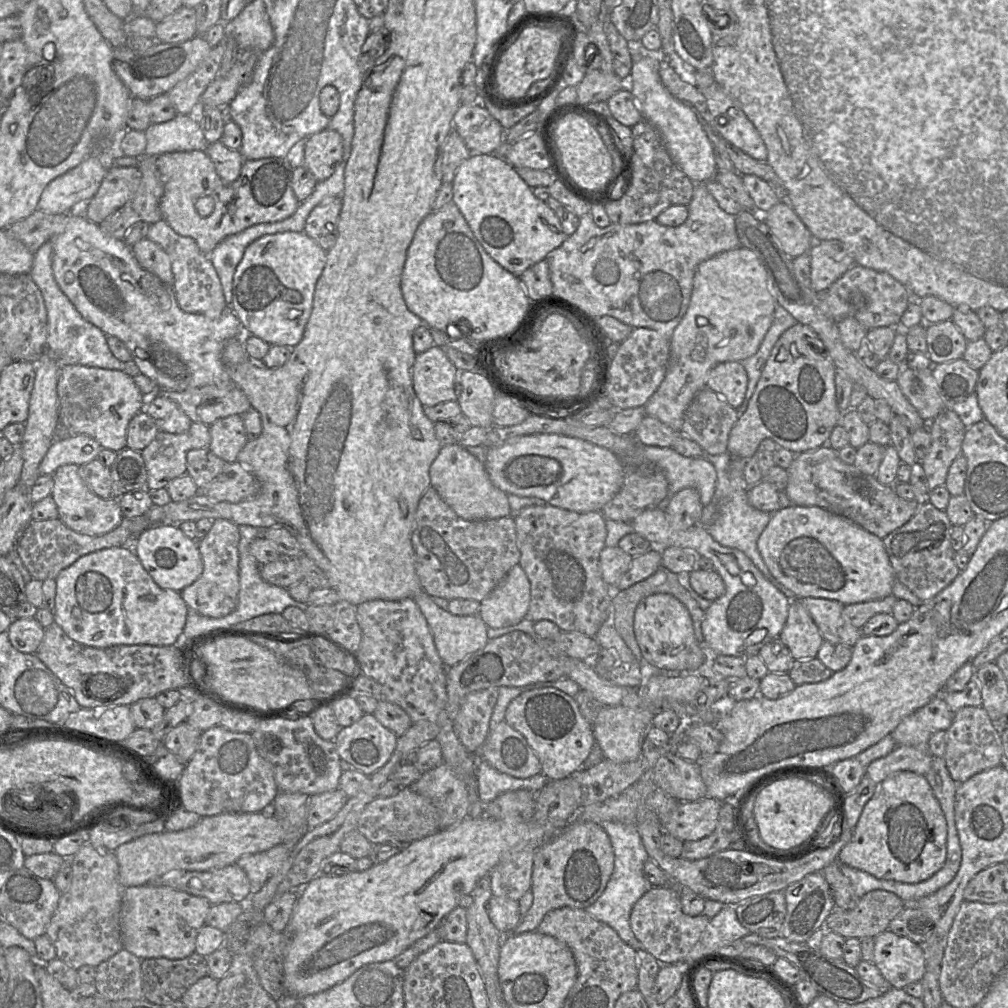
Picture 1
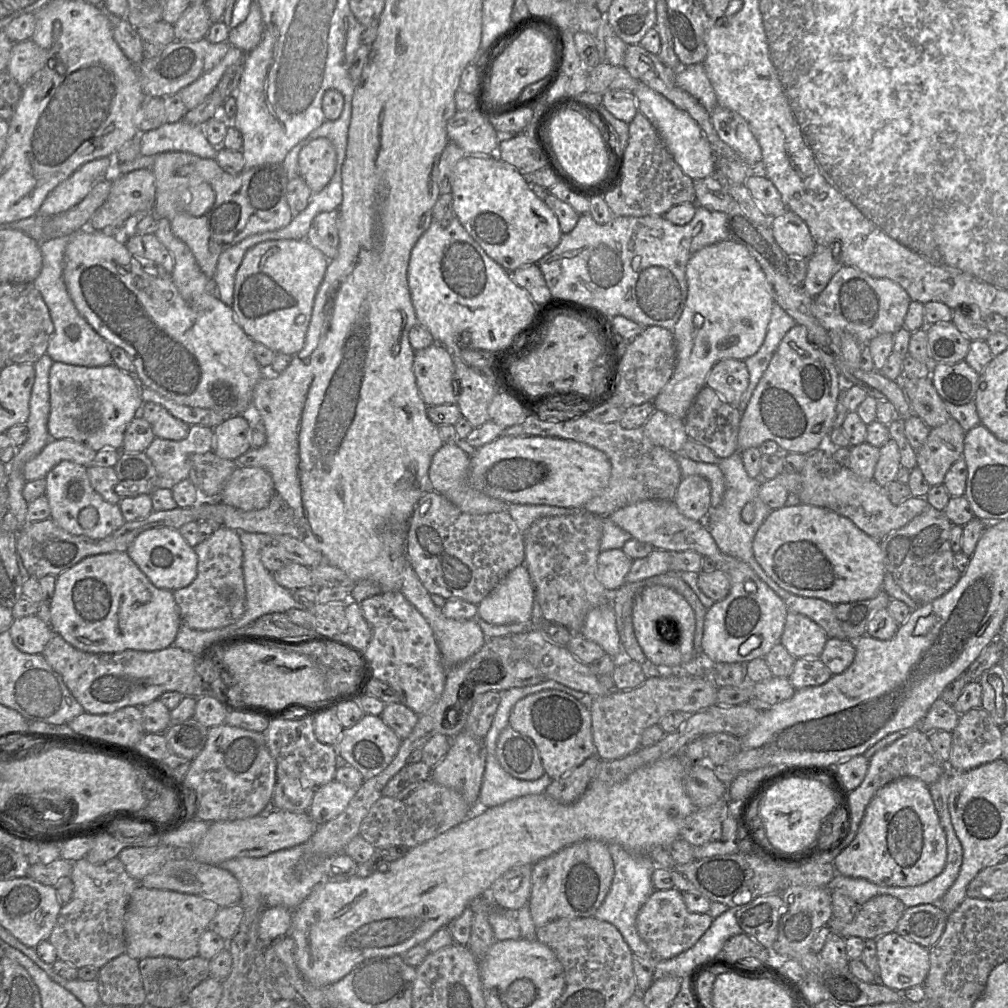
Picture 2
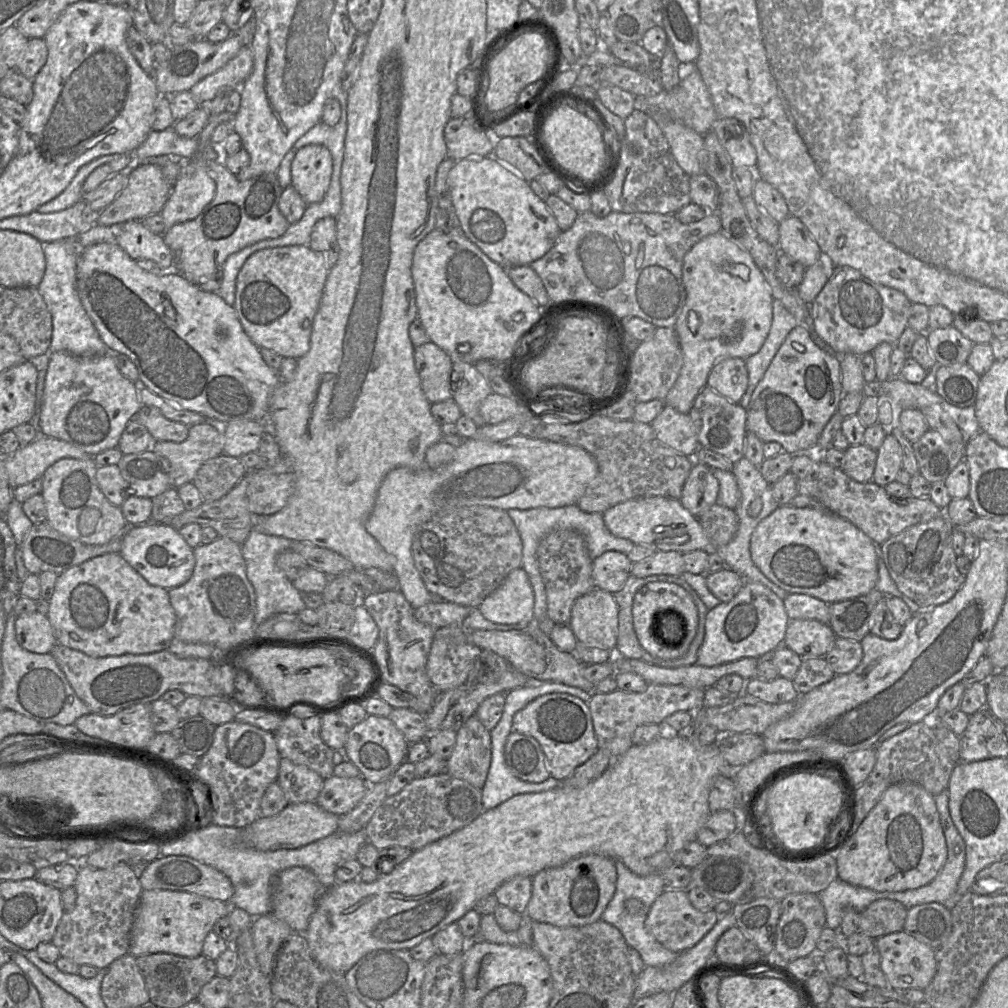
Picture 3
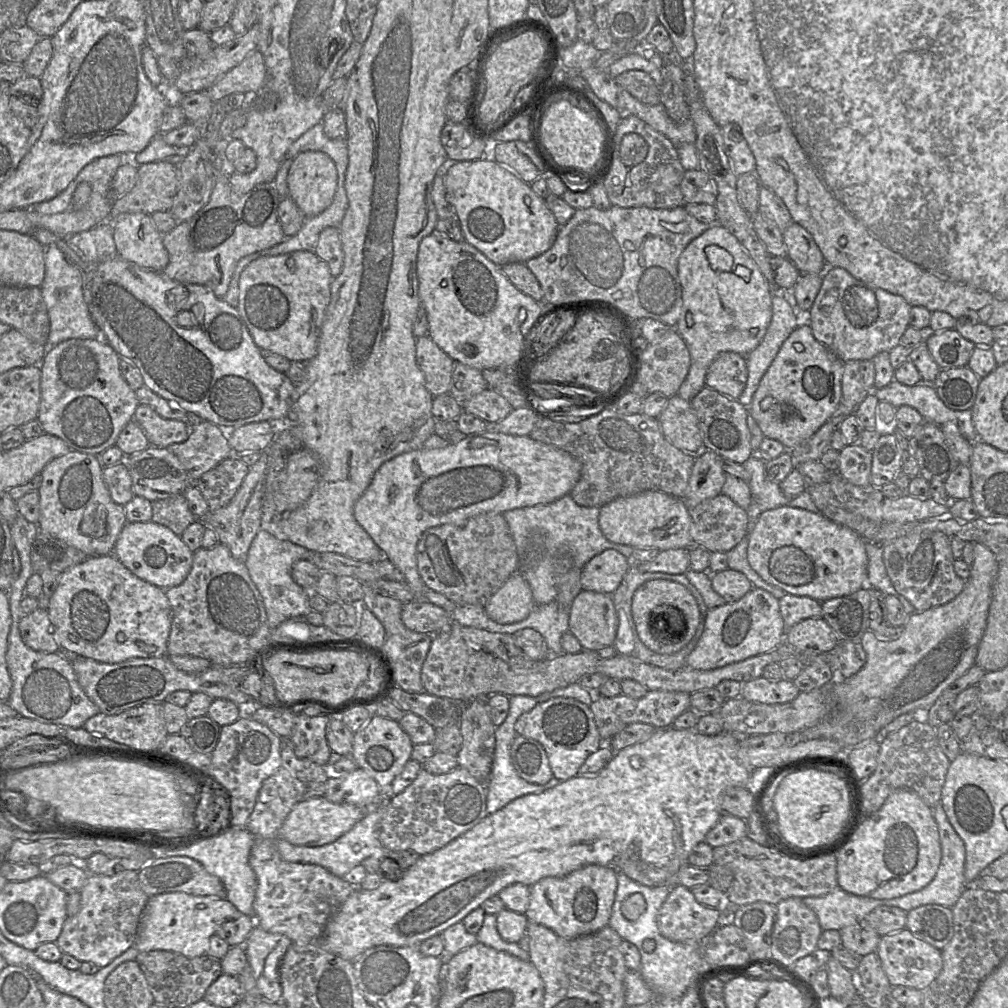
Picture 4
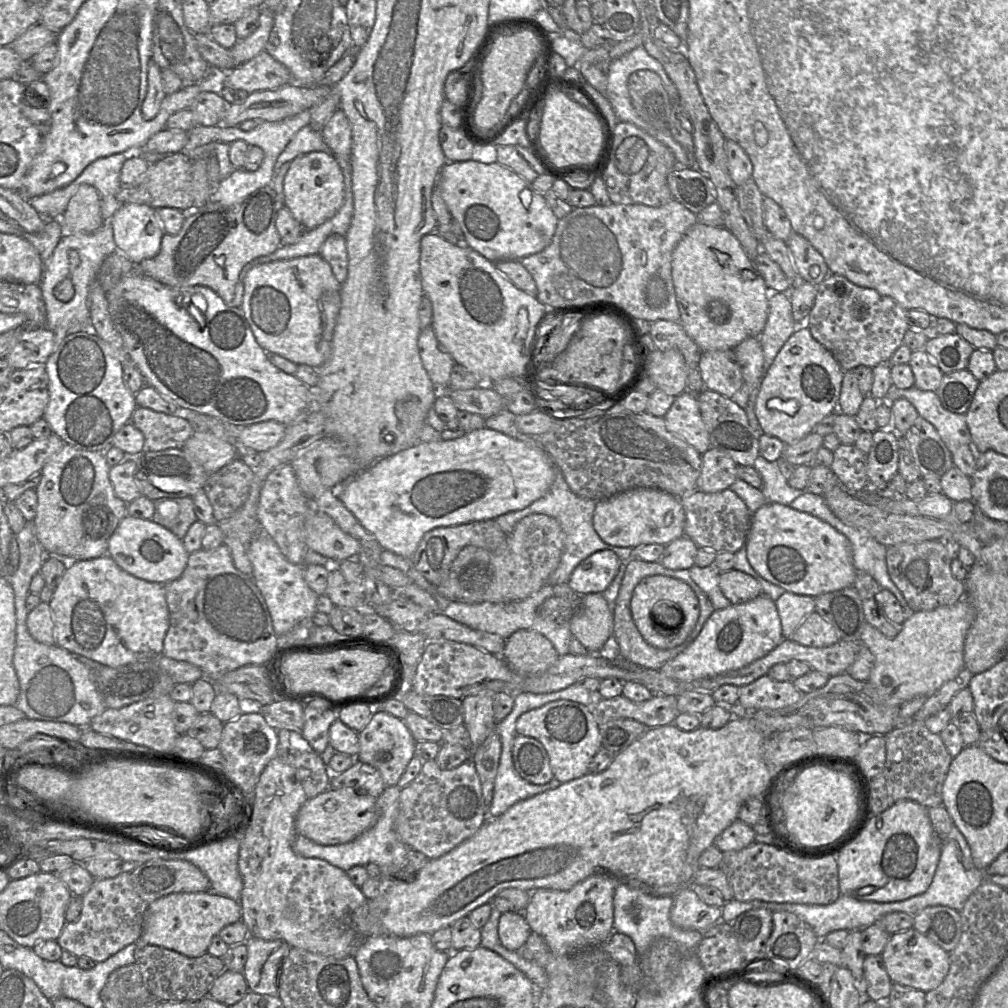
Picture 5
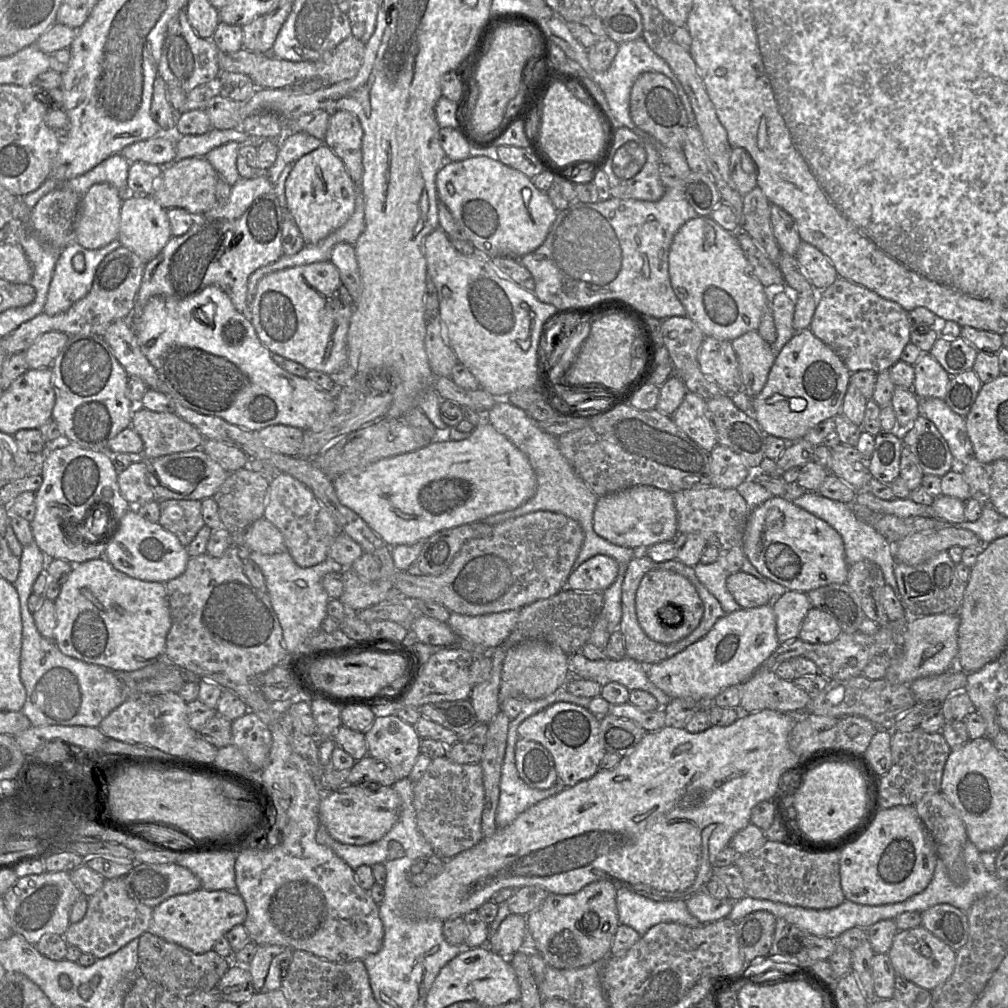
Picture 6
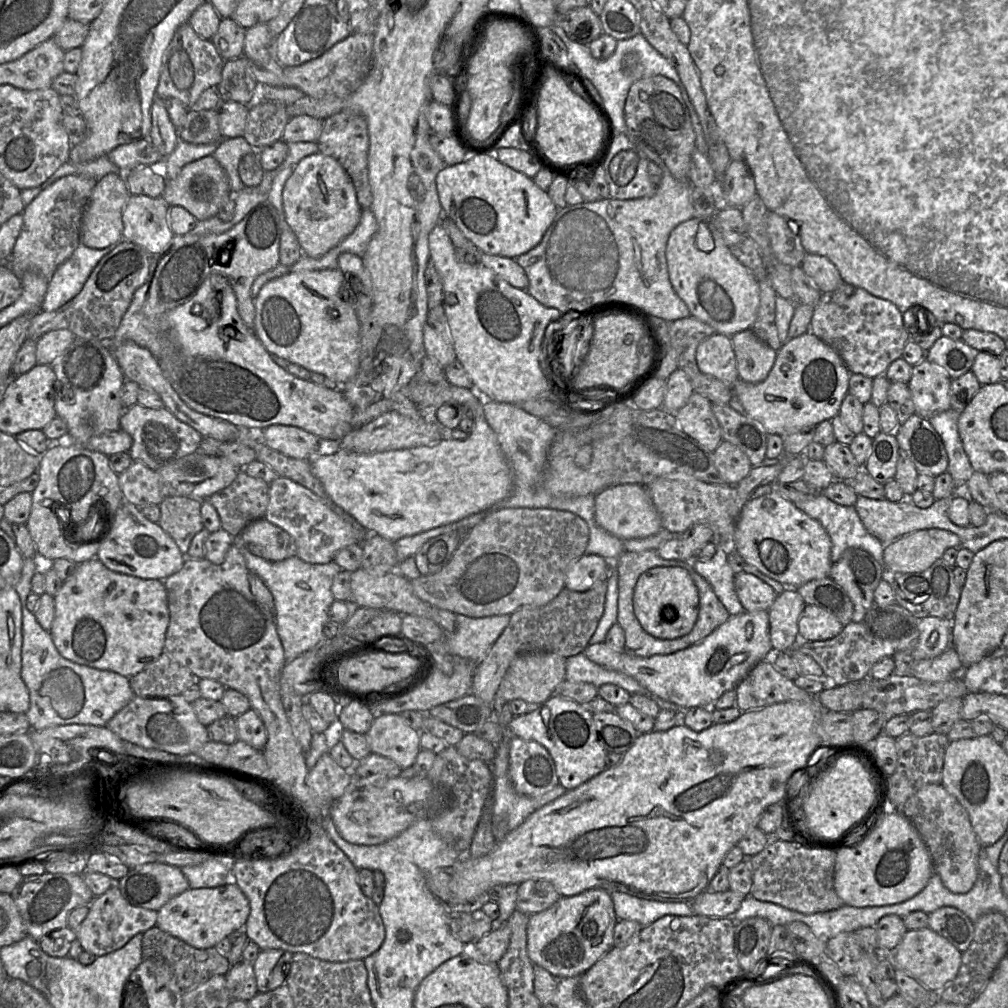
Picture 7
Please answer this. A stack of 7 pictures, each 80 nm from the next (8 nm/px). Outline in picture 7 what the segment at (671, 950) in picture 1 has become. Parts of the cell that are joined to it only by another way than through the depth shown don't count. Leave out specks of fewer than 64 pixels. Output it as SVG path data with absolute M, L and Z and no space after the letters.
M730 889L725 892L706 890L692 901L687 902L690 902L694 915L726 918L733 916L745 897L741 893Z

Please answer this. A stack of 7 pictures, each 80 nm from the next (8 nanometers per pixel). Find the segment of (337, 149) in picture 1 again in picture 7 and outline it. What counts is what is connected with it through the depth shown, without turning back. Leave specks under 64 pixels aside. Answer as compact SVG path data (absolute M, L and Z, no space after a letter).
M320 151L297 163L285 182L282 198L286 225L295 233L303 254L311 258L337 246L360 222L362 208L352 179L335 158Z

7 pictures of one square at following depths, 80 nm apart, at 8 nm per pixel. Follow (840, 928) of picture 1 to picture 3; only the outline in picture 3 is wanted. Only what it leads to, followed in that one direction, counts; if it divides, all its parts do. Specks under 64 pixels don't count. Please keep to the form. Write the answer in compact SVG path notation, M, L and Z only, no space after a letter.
M880 899L860 912L857 933L873 939L903 930L908 909L898 901Z

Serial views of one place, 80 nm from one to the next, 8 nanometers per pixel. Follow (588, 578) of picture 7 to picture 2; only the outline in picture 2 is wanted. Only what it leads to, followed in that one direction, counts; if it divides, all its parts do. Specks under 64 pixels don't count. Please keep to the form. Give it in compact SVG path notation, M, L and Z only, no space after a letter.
M622 548L600 552L597 560L597 577L610 594L625 583L632 562Z

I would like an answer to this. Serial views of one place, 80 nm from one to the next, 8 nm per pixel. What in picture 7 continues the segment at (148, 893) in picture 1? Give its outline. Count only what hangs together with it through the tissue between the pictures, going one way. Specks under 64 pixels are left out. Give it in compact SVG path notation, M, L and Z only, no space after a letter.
M233 881L212 888L189 888L171 898L158 911L156 926L187 944L206 949L215 947L223 938L243 929L250 912L248 898Z

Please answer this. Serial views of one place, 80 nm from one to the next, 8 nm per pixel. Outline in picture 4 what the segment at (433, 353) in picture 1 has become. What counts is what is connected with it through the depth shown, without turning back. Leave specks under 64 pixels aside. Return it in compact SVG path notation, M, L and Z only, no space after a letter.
M425 335L416 339L416 362L424 374L426 387L433 397L444 395L450 392L452 371L455 363L460 362L455 362L449 355L440 349L437 344L429 337L429 335Z

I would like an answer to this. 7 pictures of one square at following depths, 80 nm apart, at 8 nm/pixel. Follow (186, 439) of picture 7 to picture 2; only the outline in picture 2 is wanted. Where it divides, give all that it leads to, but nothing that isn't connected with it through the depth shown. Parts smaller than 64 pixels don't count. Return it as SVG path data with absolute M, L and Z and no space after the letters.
M144 402L139 414L150 423L155 437L179 441L189 433L190 425L175 418L159 404Z

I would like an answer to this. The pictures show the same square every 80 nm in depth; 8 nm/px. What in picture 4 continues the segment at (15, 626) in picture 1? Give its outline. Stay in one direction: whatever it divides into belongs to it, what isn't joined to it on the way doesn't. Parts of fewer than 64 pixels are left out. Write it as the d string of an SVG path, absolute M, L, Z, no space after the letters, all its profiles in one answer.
M37 608L31 614L25 615L19 623L19 630L23 642L29 648L45 653L60 651L48 610Z

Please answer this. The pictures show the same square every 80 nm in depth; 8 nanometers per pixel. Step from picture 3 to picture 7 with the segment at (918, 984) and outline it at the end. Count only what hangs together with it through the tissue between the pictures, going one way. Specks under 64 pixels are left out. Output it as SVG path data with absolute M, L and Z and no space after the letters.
M930 928L907 930L891 954L896 969L901 969L928 990L938 993L956 977L962 953L946 938Z

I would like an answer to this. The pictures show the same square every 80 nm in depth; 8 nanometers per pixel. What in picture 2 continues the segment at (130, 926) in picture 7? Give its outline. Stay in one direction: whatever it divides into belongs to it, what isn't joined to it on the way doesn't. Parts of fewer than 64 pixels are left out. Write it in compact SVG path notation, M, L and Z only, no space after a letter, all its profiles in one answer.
M118 857L99 865L82 858L73 863L71 880L74 885L72 898L62 905L48 941L56 949L59 960L77 969L84 966L100 969L126 953L124 916L131 895L140 882L128 874Z

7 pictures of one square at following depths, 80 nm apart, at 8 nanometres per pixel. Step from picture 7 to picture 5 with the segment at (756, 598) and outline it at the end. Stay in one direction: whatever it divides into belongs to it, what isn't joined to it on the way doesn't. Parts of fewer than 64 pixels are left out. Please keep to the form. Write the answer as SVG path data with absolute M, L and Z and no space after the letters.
M736 569L720 573L719 587L732 604L743 604L764 594L755 578Z

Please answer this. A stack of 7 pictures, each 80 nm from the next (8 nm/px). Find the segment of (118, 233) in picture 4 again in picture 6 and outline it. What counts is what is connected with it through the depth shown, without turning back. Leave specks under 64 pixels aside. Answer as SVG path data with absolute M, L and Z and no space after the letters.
M128 195L123 199L118 234L121 246L131 250L143 262L149 262L161 252L171 237L167 210L161 207L151 196Z

